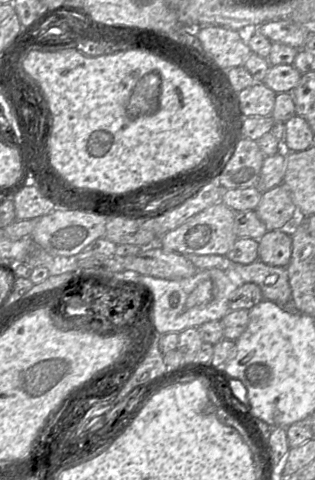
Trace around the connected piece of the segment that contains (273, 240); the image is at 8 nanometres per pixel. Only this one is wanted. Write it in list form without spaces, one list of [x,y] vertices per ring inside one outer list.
[[[289,229],[269,230],[258,240],[258,259],[268,265],[286,268],[291,254]]]

